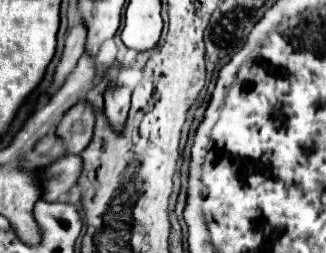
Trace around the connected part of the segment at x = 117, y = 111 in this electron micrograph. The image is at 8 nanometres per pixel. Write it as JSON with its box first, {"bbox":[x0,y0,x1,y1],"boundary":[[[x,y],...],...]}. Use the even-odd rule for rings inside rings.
{"bbox":[104,88,130,132],"boundary":[[[108,88],[104,94],[104,114],[114,132],[122,132],[126,128],[126,114],[130,108],[130,90],[128,88]]]}

